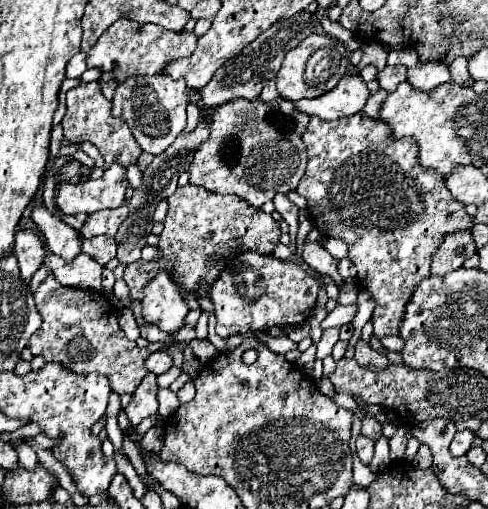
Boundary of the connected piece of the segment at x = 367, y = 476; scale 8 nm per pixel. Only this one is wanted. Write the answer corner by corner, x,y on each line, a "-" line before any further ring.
352,428
352,440
350,440
350,448
352,448
352,454
354,454
354,482
356,484
360,484
360,486
364,486
364,488
368,488
374,480
378,480
380,478
380,472
372,472
370,468
366,468
366,464
362,464
360,462
360,458
356,456
356,446
354,446
354,442
356,442
356,430

